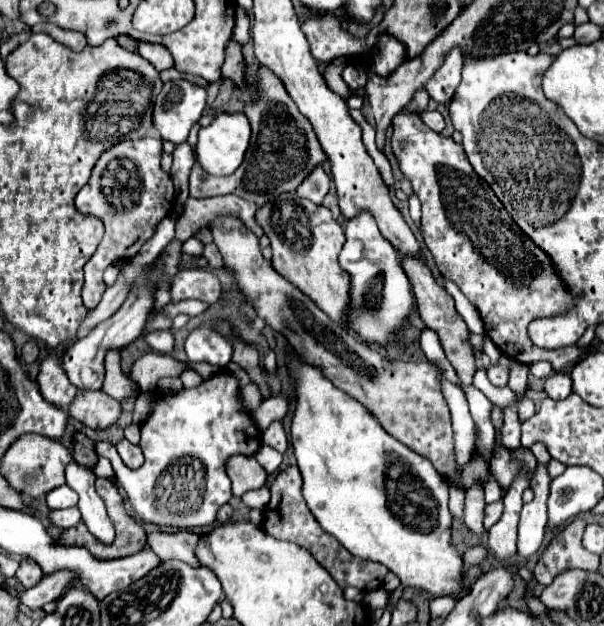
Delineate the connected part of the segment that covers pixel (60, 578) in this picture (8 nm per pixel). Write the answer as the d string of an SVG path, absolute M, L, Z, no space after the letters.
M58 572L58 574L50 574L50 576L44 576L36 586L28 588L28 590L22 590L22 588L16 588L18 590L18 600L28 606L28 608L42 608L44 604L56 600L66 584L74 580L74 576L70 572Z

